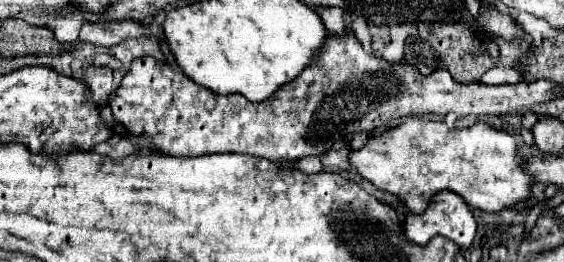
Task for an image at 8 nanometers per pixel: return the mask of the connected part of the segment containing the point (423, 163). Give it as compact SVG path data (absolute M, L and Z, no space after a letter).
M405 119L393 129L369 135L365 145L349 155L349 163L377 189L399 197L411 213L423 213L431 197L443 189L463 197L469 207L503 211L517 201L527 201L533 185L533 179L523 171L515 137L485 123L447 131L443 121Z

